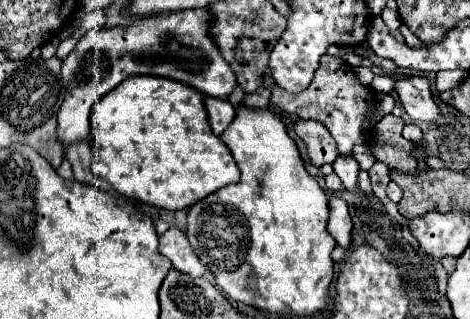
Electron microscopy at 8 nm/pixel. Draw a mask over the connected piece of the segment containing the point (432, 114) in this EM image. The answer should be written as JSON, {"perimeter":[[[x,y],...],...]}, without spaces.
{"perimeter":[[[411,76],[405,88],[403,88],[403,80],[399,80],[395,84],[397,96],[405,108],[405,112],[409,114],[409,118],[419,120],[419,122],[437,122],[441,120],[441,110],[437,108],[433,94],[431,94],[431,82],[427,76]]]}

